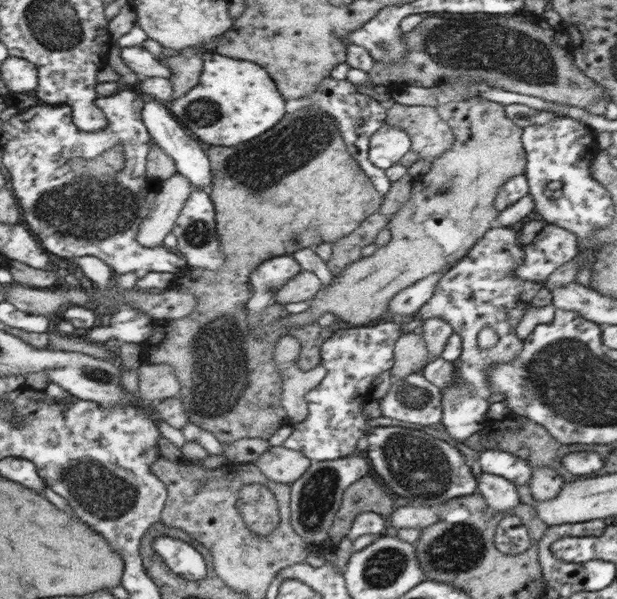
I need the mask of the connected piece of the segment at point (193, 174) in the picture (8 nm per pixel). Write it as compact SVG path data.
M150 96L144 101L141 117L154 144L157 144L167 155L174 159L178 173L190 179L194 189L203 189L210 196L211 185L213 185L213 182L211 182L213 181L213 172L211 172L211 166L209 166L207 152L201 148L201 145L195 139L189 137L190 133L178 123L168 105Z

